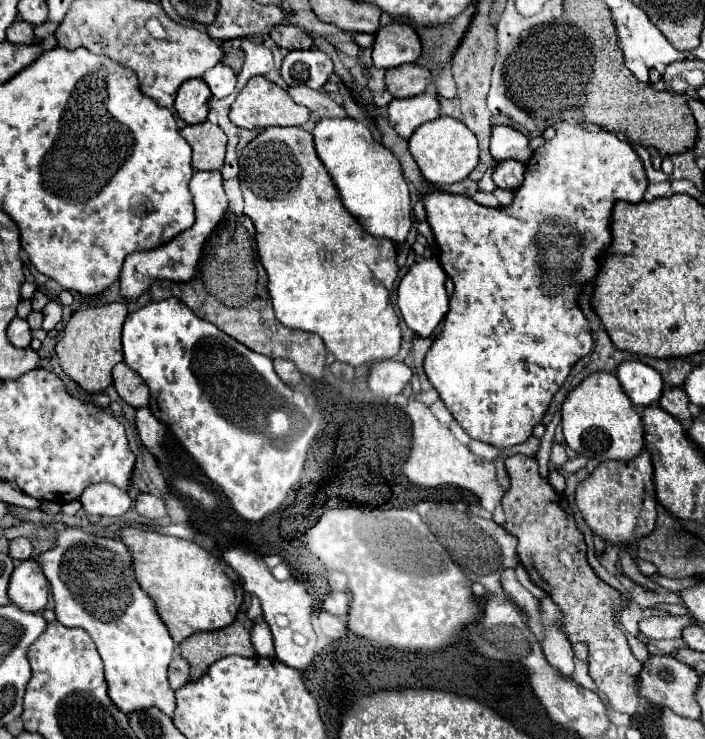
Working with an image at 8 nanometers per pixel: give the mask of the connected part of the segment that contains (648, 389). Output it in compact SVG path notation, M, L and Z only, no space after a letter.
M627 360L627 362L619 364L617 378L619 378L625 394L637 408L647 408L647 406L657 404L657 400L663 394L661 374L655 368L643 364L639 360Z

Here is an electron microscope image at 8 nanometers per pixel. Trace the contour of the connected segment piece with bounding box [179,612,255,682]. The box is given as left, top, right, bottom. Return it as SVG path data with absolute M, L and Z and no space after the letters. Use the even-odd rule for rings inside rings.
M239 612L237 622L223 630L213 630L213 632L199 632L189 636L179 644L181 656L189 662L191 668L191 682L199 680L207 668L231 654L243 654L247 658L255 656L253 644L249 640L249 630L253 622L247 620L243 612Z

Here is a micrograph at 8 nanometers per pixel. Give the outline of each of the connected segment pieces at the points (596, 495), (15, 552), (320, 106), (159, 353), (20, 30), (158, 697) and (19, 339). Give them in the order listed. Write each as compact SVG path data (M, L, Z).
M643 450L643 454L629 462L627 460L601 462L595 468L595 472L577 486L575 502L589 528L613 544L619 542L633 544L635 538L647 536L655 528L657 518L651 454Z
M15 538L15 540L9 542L9 556L15 562L27 560L31 554L33 554L33 546L31 546L31 542L27 538Z
M289 86L287 92L297 104L307 106L311 110L313 118L337 118L337 116L341 118L341 116L347 116L345 110L321 90L311 90L311 88L305 88L305 86Z
M167 298L163 302L149 302L127 316L123 326L123 360L147 382L153 416L179 438L203 472L225 492L241 518L259 522L281 506L293 488L291 476L301 478L301 466L321 428L317 428L315 408L307 404L299 390L289 388L277 376L271 358L249 350L217 326L205 322L181 300Z
M15 20L7 28L7 40L13 44L33 44L33 24L25 20Z
M77 528L57 534L57 546L37 556L55 598L57 622L83 628L95 642L103 660L109 696L129 714L157 706L167 716L175 712L175 692L167 682L167 668L175 650L155 600L139 586L133 574L133 558L119 538L105 538Z
M23 318L11 320L11 324L7 328L7 338L17 348L29 348L29 342L31 342L31 328L29 328L29 324Z

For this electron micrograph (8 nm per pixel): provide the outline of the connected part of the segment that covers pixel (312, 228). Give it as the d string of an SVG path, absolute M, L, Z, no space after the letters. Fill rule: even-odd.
M267 128L243 148L239 166L239 182L245 200L243 212L255 224L257 254L267 272L267 288L277 320L287 328L321 336L335 360L351 366L393 358L401 346L399 316L389 298L399 276L395 242L371 236L353 220L315 152L313 136L303 128Z

